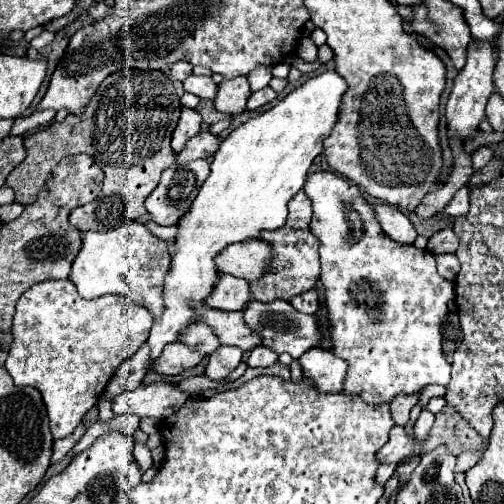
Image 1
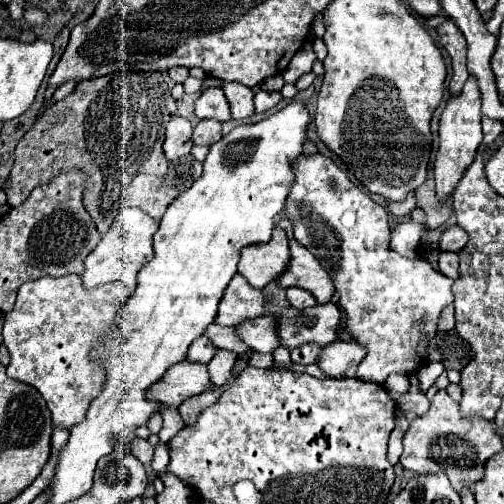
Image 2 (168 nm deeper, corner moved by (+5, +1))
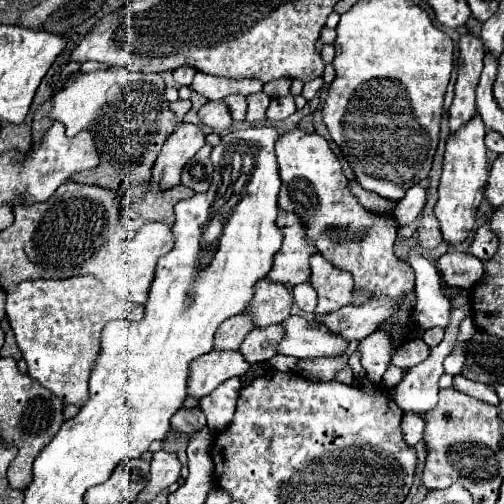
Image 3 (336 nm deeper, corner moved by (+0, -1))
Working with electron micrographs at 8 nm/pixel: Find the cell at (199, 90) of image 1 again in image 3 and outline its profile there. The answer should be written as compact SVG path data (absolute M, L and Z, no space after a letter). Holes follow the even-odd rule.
M228 95L226 99L222 99L222 103L228 105L234 121L244 121L246 117L246 97L244 95Z

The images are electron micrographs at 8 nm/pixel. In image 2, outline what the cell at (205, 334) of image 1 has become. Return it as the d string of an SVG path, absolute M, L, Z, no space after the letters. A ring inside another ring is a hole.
M211 323L207 327L207 337L211 337L213 345L217 345L219 349L227 349L227 351L233 351L237 357L249 357L253 351L237 337L237 331L235 327L221 327L217 323Z

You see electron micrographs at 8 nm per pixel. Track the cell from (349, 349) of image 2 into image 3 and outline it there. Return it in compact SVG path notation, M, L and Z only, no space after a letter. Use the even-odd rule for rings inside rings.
M374 331L372 335L364 337L358 343L356 351L360 353L362 367L366 369L368 379L372 383L382 381L382 375L390 365L390 347L392 347L392 339L386 331Z

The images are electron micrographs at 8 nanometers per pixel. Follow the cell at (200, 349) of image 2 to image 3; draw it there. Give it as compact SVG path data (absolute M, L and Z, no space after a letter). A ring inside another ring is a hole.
M236 315L232 319L226 319L218 331L216 331L216 339L214 339L214 349L218 351L228 351L228 349L238 349L242 339L246 337L246 333L252 329L252 321L248 315Z

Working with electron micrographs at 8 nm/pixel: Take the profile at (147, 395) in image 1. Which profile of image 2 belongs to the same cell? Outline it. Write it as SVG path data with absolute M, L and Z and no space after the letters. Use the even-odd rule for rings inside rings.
M181 361L171 367L171 373L151 389L151 397L159 397L163 407L179 407L185 399L207 391L211 379L205 363Z

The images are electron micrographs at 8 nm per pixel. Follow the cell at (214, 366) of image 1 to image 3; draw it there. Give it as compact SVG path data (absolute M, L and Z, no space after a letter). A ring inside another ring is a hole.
M232 377L226 379L224 383L220 383L210 395L200 399L200 409L206 415L208 421L208 429L212 433L222 431L234 417L234 409L236 409L236 399L240 393L240 377Z

